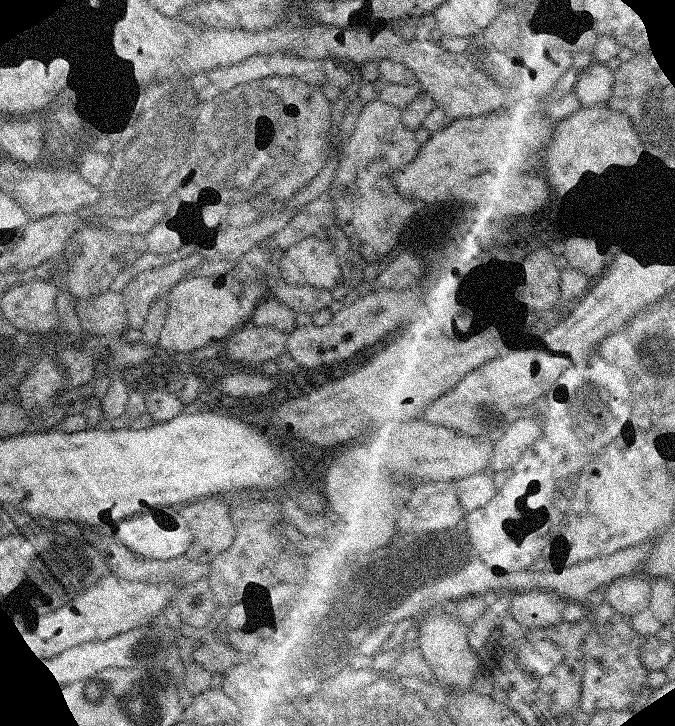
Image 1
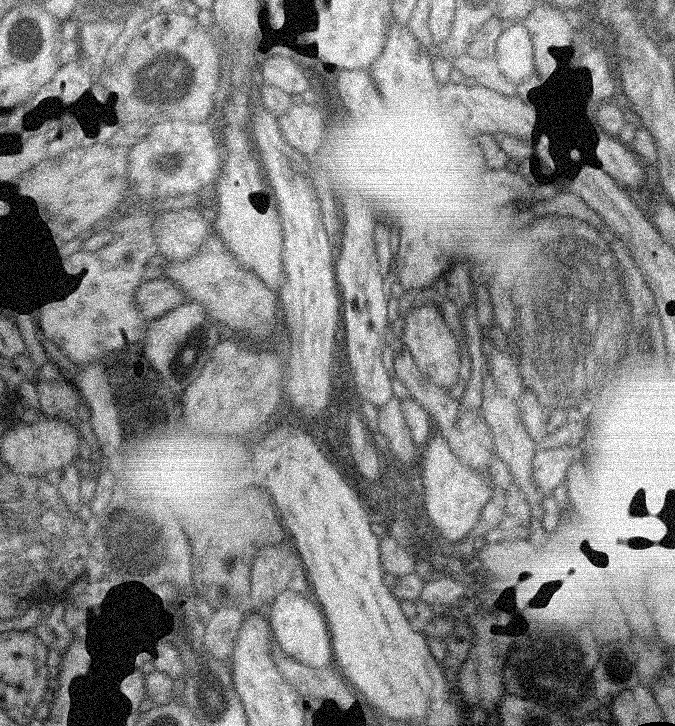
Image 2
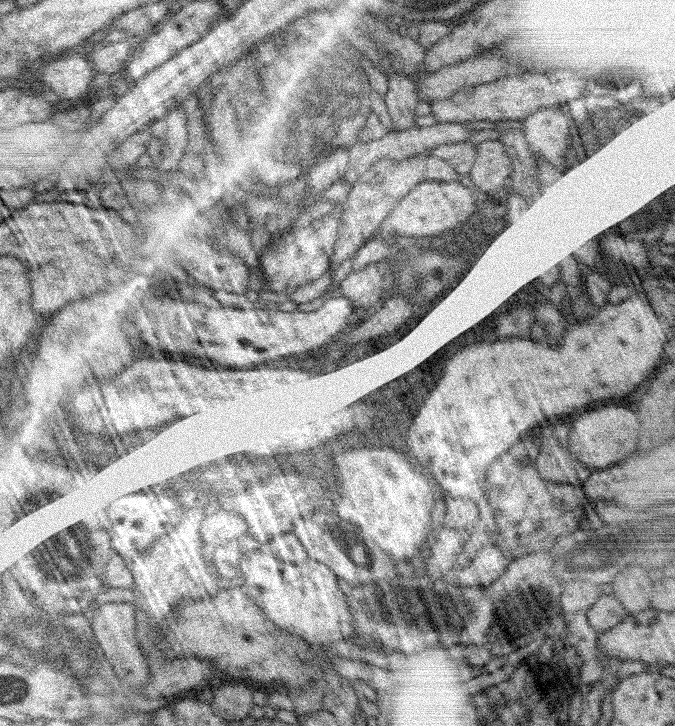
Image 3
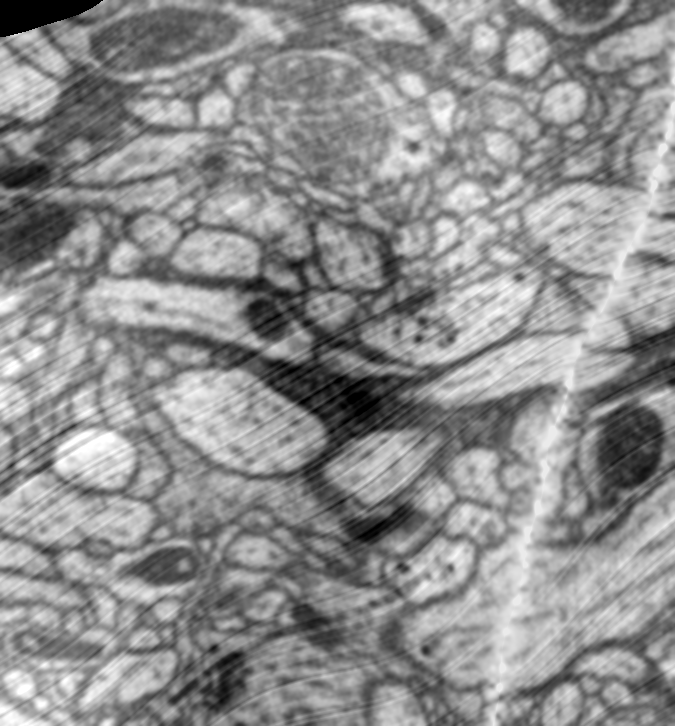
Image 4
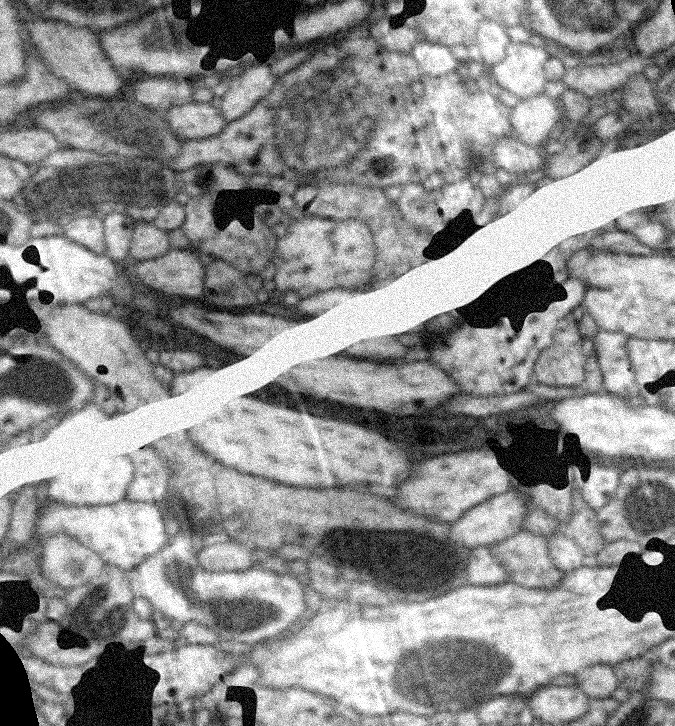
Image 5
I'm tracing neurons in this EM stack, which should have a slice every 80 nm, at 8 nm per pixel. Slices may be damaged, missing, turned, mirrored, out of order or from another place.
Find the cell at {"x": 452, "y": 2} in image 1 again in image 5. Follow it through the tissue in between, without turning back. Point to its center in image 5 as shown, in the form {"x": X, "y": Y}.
{"x": 530, "y": 121}

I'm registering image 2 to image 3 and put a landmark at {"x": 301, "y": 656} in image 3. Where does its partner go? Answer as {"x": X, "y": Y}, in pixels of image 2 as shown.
{"x": 25, "y": 326}

